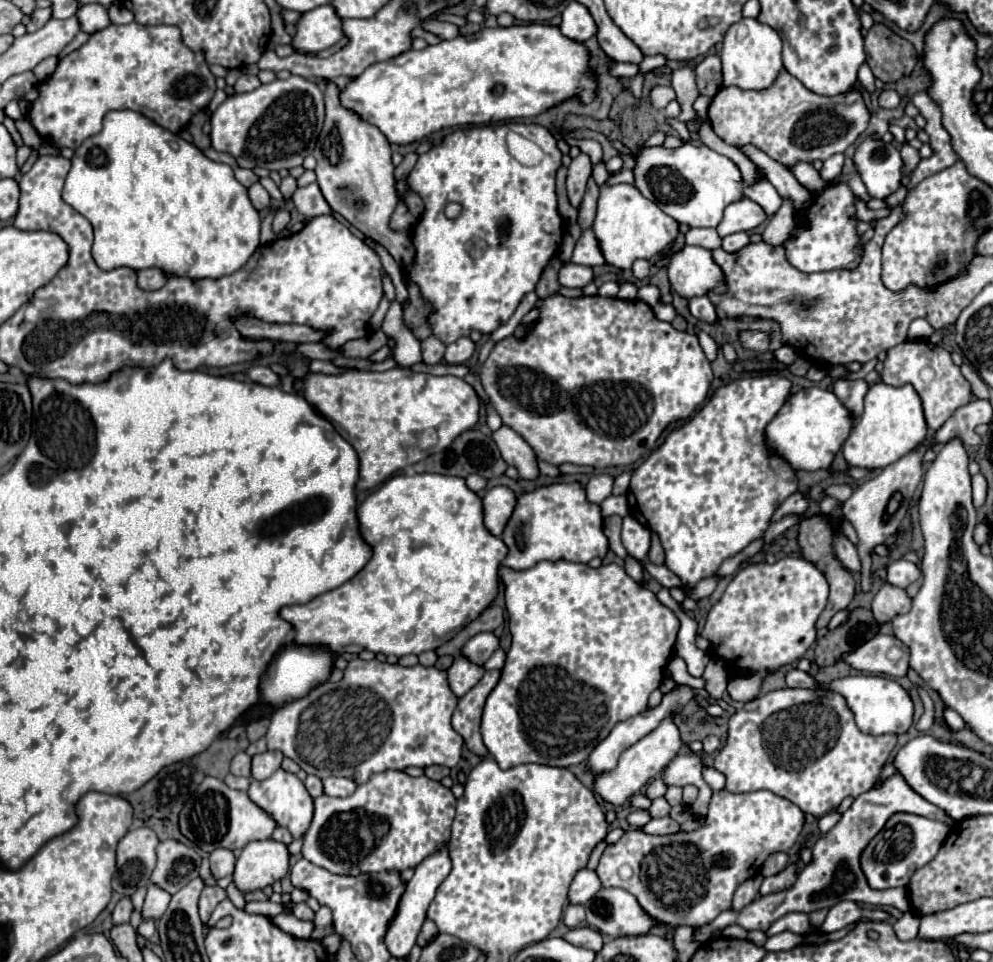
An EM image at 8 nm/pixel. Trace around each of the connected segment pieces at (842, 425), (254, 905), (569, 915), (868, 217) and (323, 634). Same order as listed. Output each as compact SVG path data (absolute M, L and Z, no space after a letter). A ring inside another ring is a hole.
M803 389L793 393L775 419L767 425L765 435L777 455L787 459L795 469L827 469L835 459L837 451L853 431L857 419L847 411L839 397L831 389Z
M251 901L245 905L245 911L251 911L251 913L261 913L261 915L267 915L267 917L275 917L279 915L281 911L287 911L283 905L277 905L277 903L271 903L271 901Z
M569 903L567 909L565 909L565 915L563 915L563 921L567 927L579 927L583 921L585 921L585 909L583 905L573 905Z
M856 197L855 199L855 207L857 209L857 218L860 221L871 223L872 221L887 217L887 215L891 213L891 209L871 210L867 208L863 200L858 198L859 197Z
M435 473L393 475L357 507L357 523L363 541L373 551L369 563L341 587L305 605L279 611L279 617L293 625L297 645L327 647L337 655L365 649L395 657L419 655L447 643L495 599L499 589L497 569L507 555L507 547L501 537L493 537L485 529L481 499L467 489L465 479Z

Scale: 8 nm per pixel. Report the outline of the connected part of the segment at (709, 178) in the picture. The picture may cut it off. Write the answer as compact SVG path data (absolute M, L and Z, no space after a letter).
M683 143L677 149L651 147L637 155L635 187L663 213L689 227L717 227L729 203L745 199L745 183L737 165L705 145Z

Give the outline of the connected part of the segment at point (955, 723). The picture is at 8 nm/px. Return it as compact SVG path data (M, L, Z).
M949 707L943 709L943 719L945 719L945 723L947 723L951 729L961 729L961 727L965 727L965 721L959 717L959 713L955 713L955 711L949 709Z

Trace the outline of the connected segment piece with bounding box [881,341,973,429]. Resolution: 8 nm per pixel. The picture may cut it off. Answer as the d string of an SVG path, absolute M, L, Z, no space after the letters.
M905 341L887 351L885 367L881 371L883 383L891 387L913 385L917 395L923 401L923 411L927 425L931 429L939 429L957 407L963 407L971 401L971 385L961 375L959 367L951 361L951 353L941 345L933 345L929 341Z

